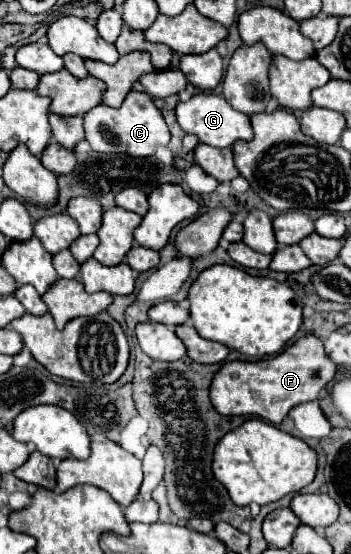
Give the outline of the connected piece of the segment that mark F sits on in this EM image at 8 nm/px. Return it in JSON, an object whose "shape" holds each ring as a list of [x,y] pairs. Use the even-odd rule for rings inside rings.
{"shape":[[[303,336],[281,354],[265,360],[225,362],[211,380],[211,404],[223,416],[253,416],[271,424],[281,424],[291,408],[319,400],[321,390],[335,376],[335,364],[327,360],[323,344],[315,336]]]}

